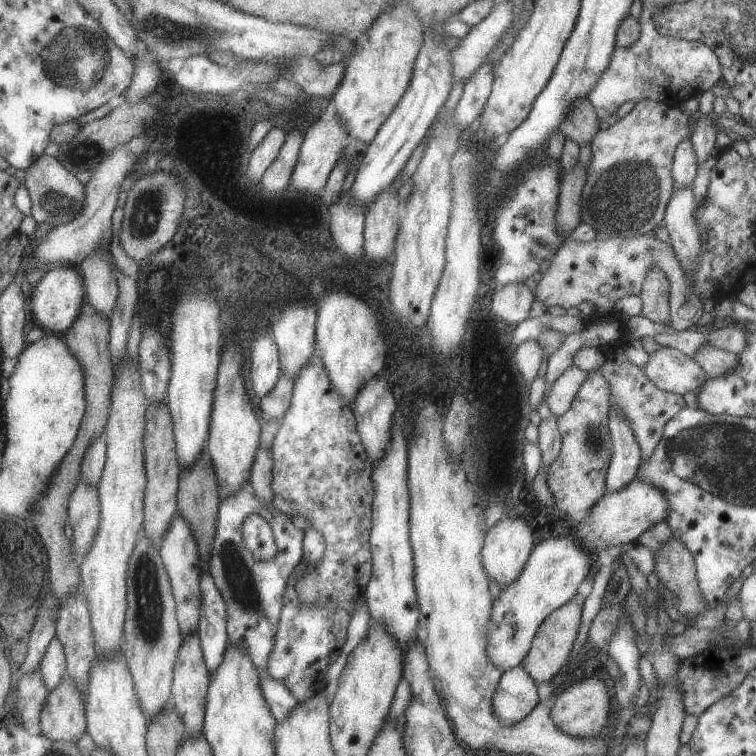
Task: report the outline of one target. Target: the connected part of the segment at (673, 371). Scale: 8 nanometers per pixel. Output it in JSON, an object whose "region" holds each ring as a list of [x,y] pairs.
{"region":[[[660,342],[659,349],[649,354],[649,360],[641,370],[653,386],[679,396],[685,392],[697,394],[701,382],[708,378],[693,358],[682,354],[669,342]]]}

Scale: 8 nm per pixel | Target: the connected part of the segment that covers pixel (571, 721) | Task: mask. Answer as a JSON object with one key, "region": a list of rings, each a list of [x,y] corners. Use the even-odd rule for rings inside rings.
{"region":[[[596,676],[583,678],[557,694],[552,702],[549,716],[561,732],[575,738],[593,738],[599,732],[607,729],[608,697],[603,681]]]}

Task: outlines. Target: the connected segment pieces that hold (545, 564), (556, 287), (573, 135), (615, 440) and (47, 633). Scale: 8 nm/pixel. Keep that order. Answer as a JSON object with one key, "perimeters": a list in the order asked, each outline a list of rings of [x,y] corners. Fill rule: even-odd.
{"perimeters":[[[[573,535],[549,538],[532,547],[523,570],[517,574],[514,582],[501,587],[498,597],[491,602],[485,654],[495,668],[505,672],[521,664],[545,616],[569,602],[577,592],[577,586],[585,580],[590,557]]],[[[652,233],[632,237],[595,238],[589,242],[575,242],[565,237],[550,259],[547,269],[536,277],[533,291],[535,300],[539,300],[545,308],[559,306],[564,309],[589,301],[595,305],[594,316],[599,318],[611,316],[610,321],[619,314],[613,310],[613,304],[619,298],[640,296],[645,272],[649,272],[651,266],[657,266],[665,274],[667,282],[679,280],[677,276],[680,264],[672,246],[660,241]]],[[[582,97],[575,101],[568,118],[560,123],[558,131],[579,147],[586,143],[590,146],[592,137],[600,130],[597,118],[591,104]]],[[[609,404],[608,415],[612,453],[604,484],[608,492],[617,492],[637,477],[641,454],[633,432],[629,424],[625,422],[625,418],[621,416],[621,412]]],[[[46,590],[44,602],[33,624],[34,628],[27,635],[27,655],[19,665],[19,674],[29,674],[40,668],[42,657],[47,651],[46,647],[56,637],[55,612],[57,612],[56,601],[50,591]]]]}

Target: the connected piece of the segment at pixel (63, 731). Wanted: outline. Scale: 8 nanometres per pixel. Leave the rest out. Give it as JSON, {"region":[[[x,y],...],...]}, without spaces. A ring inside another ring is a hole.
{"region":[[[63,676],[61,683],[48,692],[45,705],[39,714],[39,727],[41,735],[45,739],[61,743],[75,743],[86,732],[86,719],[84,714],[84,702],[81,694],[74,688],[71,680]]]}

